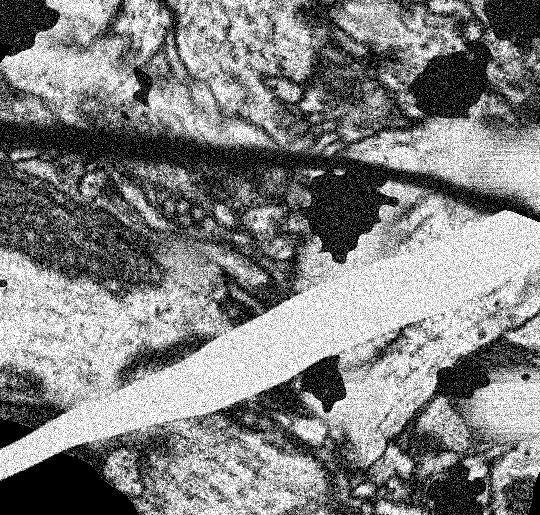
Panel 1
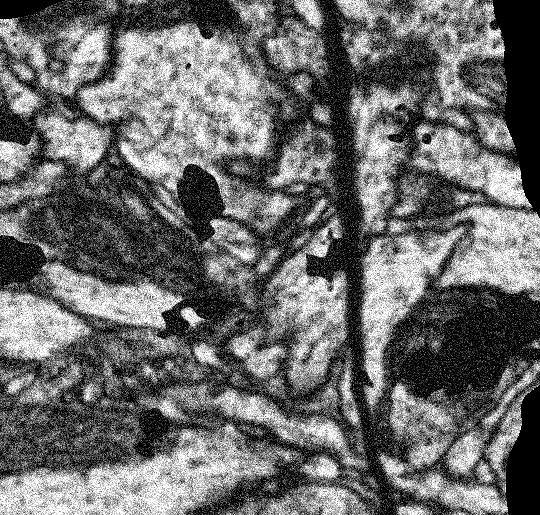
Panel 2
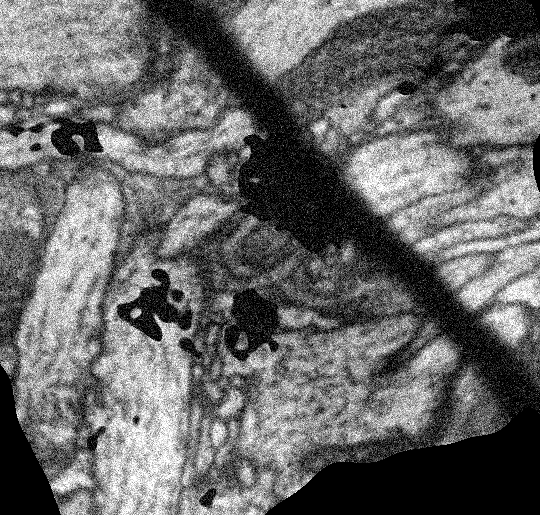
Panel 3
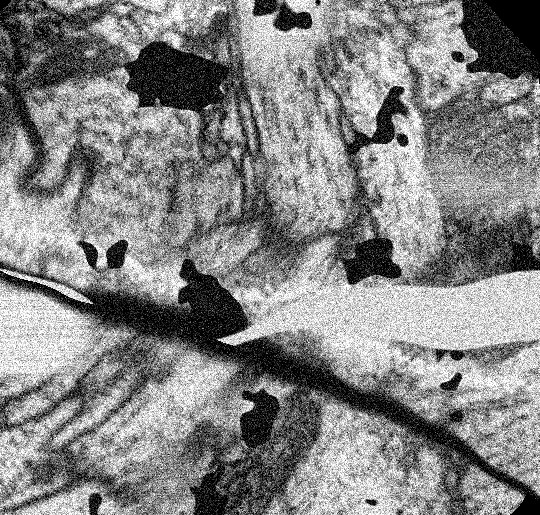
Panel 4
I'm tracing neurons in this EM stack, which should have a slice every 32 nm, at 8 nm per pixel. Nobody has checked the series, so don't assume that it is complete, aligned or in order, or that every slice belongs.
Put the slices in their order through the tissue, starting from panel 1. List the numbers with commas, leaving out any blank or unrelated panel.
1, 2, 3, 4

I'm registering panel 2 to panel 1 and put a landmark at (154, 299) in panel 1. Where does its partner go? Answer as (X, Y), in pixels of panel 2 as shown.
(171, 460)

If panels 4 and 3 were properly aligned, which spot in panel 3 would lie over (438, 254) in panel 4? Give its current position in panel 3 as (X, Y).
(72, 205)

